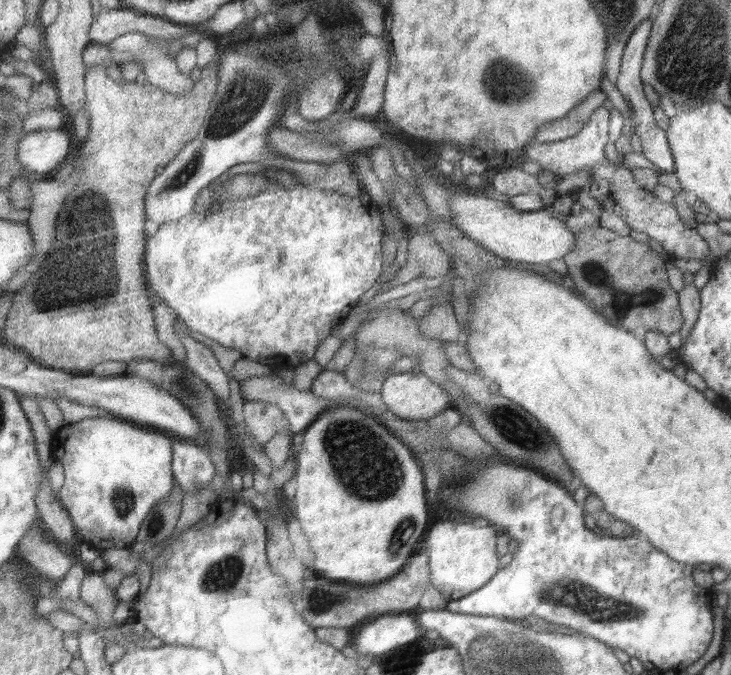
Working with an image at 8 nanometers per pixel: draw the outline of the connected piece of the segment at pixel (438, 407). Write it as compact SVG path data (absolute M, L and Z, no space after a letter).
M423 372L391 375L382 392L386 405L402 419L428 420L453 406L448 391Z

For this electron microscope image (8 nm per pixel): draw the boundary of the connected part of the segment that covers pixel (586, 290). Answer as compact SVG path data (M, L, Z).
M600 224L586 227L576 234L576 247L564 257L565 263L570 272L572 266L572 288L587 298L604 315L608 322L615 327L620 327L643 338L646 331L655 330L666 337L674 332L679 332L684 322L680 306L679 294L672 289L668 281L666 270L666 259L649 246L649 243L637 242L630 235L620 236L613 230L602 227Z

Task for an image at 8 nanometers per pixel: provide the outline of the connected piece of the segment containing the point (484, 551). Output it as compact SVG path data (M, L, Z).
M438 522L430 528L428 538L430 580L448 600L458 600L470 592L478 591L500 570L496 542L501 538L494 525L480 528L474 524Z

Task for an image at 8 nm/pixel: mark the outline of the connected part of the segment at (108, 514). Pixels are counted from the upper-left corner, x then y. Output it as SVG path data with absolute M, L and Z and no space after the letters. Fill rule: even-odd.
M87 418L55 433L54 458L64 464L66 484L58 493L73 516L80 535L98 550L131 547L153 509L172 496L178 483L174 471L174 440L116 418Z

